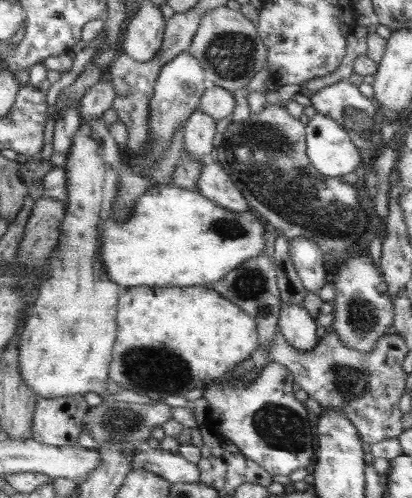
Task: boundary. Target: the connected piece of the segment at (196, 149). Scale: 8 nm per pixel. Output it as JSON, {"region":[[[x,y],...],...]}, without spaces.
{"region":[[[198,108],[186,121],[183,128],[184,148],[197,160],[213,150],[211,139],[215,134],[216,121]]]}

